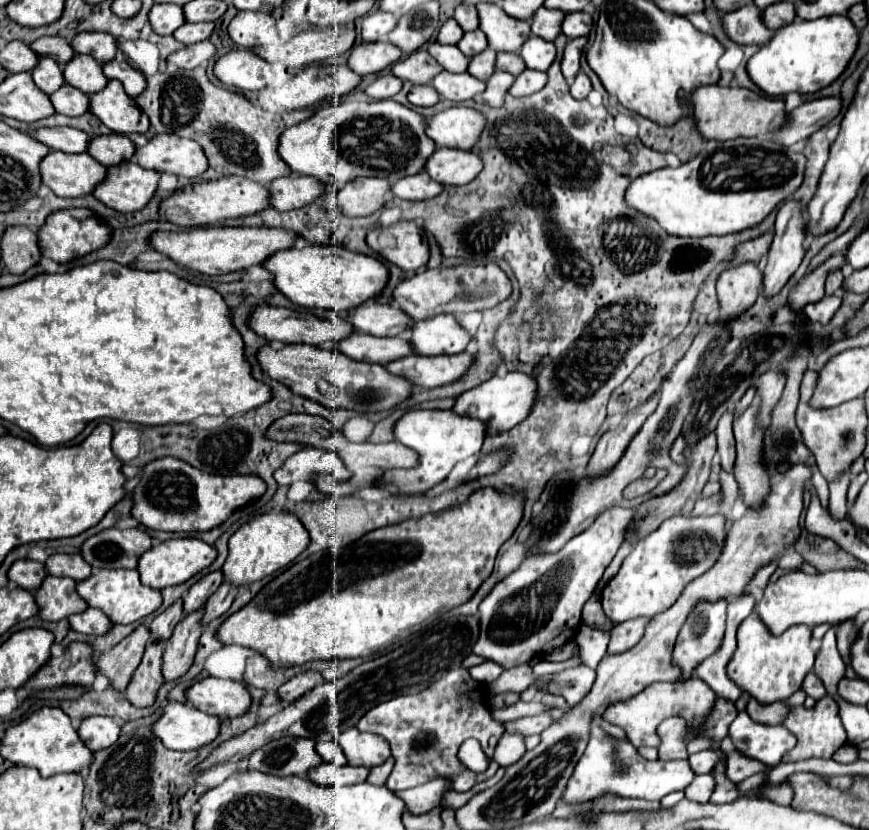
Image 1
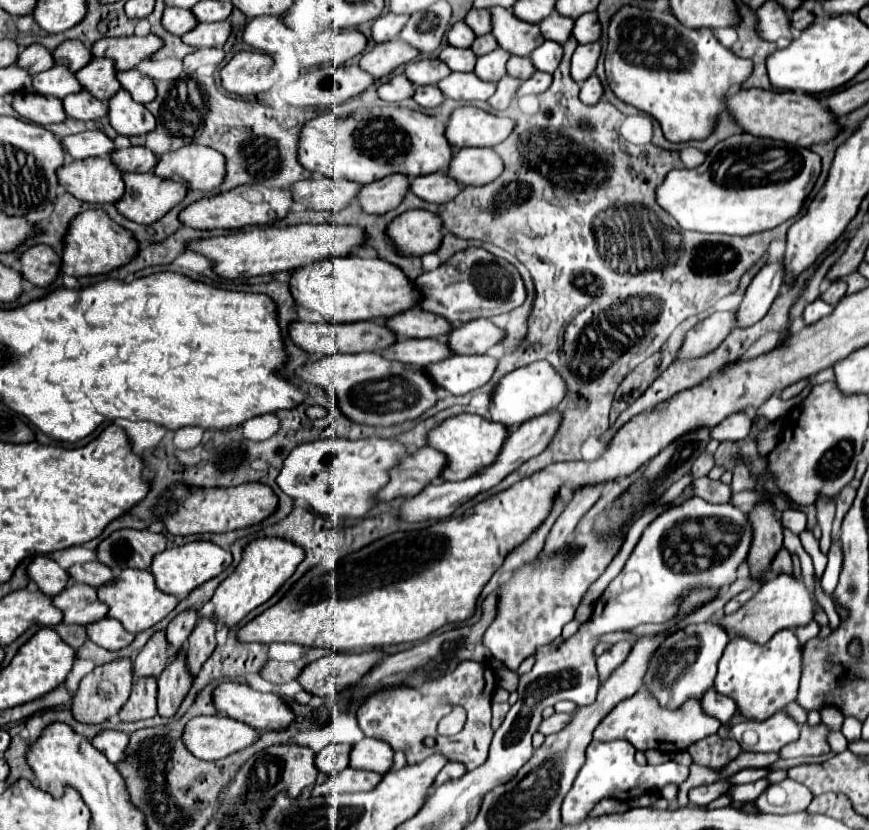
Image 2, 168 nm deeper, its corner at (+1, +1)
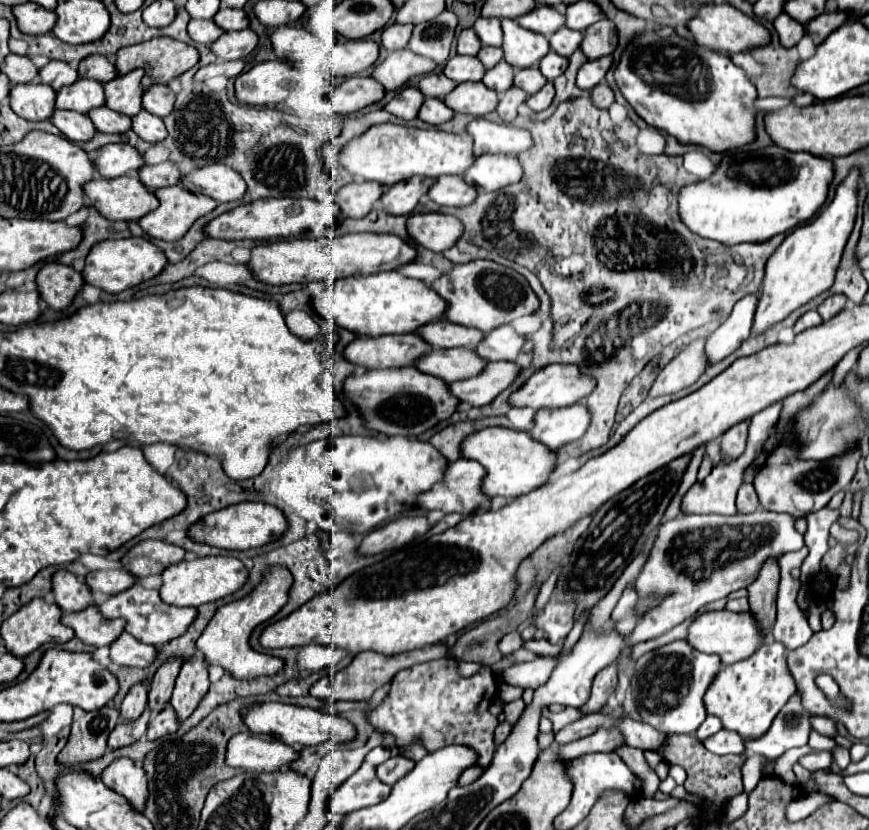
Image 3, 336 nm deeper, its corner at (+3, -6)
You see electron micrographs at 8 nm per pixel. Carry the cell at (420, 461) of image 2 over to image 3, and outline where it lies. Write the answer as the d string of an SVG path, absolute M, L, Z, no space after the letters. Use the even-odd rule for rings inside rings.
M467 458L451 462L441 484L419 496L423 510L443 510L443 514L459 512L471 514L475 510L489 510L491 498L481 492L479 478L483 478L483 466Z

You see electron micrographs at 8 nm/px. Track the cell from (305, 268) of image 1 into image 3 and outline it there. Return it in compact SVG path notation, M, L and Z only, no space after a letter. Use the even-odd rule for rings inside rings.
M393 270L327 282L327 292L313 294L313 308L325 320L359 336L383 336L417 332L421 326L443 318L447 302L423 280L413 280Z

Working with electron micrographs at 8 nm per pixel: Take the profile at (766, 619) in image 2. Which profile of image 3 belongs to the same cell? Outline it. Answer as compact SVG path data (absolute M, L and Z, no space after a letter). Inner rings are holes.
M709 610L709 612L695 616L685 640L699 652L717 654L721 658L721 664L727 666L727 664L749 658L763 644L763 634L749 612L747 614L733 614L729 610L719 610L719 612Z

